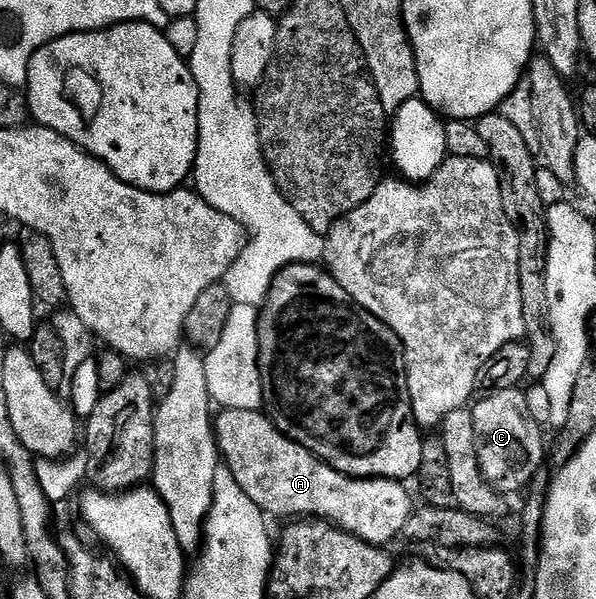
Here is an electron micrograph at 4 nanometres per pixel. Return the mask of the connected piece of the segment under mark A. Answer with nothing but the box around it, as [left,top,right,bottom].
[214,409,414,547]

